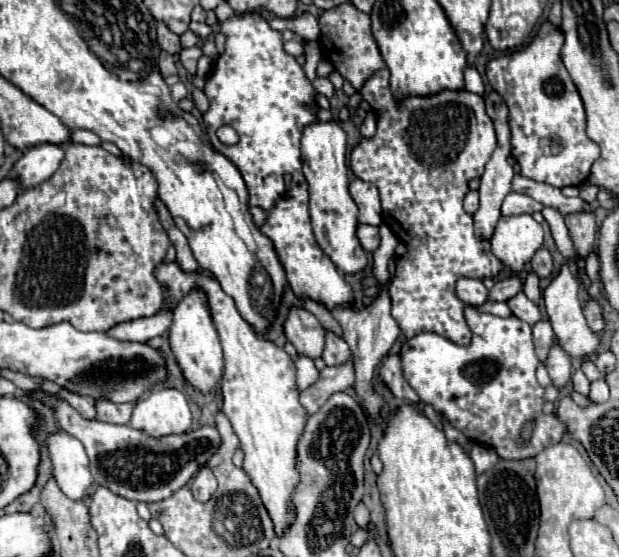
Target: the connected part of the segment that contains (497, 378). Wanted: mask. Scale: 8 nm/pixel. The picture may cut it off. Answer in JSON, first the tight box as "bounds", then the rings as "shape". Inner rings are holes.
{"bounds":[400,305,564,460],"shape":[[[470,305],[464,308],[464,317],[472,330],[472,342],[468,346],[454,344],[452,340],[434,332],[424,332],[404,342],[404,346],[400,348],[400,356],[408,384],[418,392],[424,404],[430,404],[436,412],[442,414],[444,422],[464,432],[472,442],[494,448],[500,458],[522,460],[536,456],[538,452],[542,452],[552,444],[558,444],[564,436],[564,424],[554,414],[542,412],[544,388],[536,382],[536,368],[540,360],[534,352],[532,328],[526,322],[518,320],[516,316],[500,318],[492,314],[480,314]],[[528,420],[534,422],[534,430],[532,430],[532,438],[524,442],[522,426]]]}

